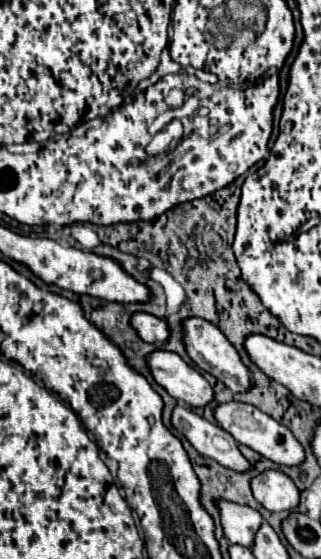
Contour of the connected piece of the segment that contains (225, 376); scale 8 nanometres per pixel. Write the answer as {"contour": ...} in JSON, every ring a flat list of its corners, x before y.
{"contour":[[187,319,185,321,185,347,189,357,207,373,211,373,217,381,221,381,225,387,229,387,233,393,245,393,253,387,251,383,251,373,243,365,239,353,235,347,227,341,225,335,213,323,205,323,205,319]]}

